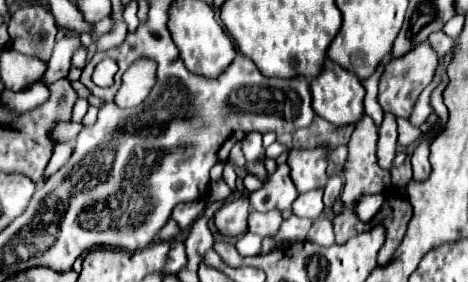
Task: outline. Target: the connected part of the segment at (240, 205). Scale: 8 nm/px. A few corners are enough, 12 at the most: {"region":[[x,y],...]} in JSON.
{"region":[[249,193],[215,213],[223,235],[247,231]]}

